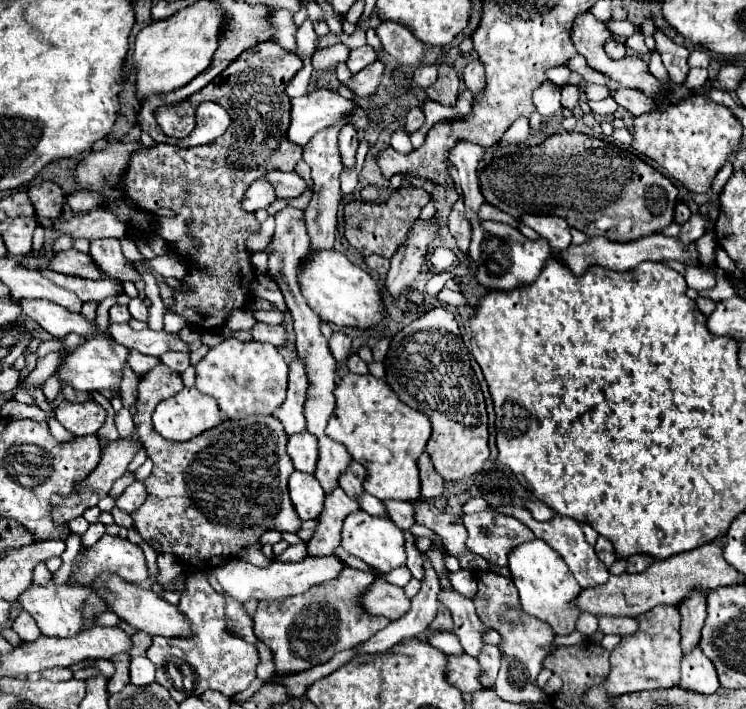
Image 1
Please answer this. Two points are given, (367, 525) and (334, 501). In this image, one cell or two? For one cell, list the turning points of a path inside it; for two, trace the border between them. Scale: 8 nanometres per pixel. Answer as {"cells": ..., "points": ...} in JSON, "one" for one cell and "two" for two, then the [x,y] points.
{"cells":"two","points":[[341,545],[341,532],[343,520],[345,520],[345,518],[348,515],[350,515],[351,512],[356,512],[360,509]]}

